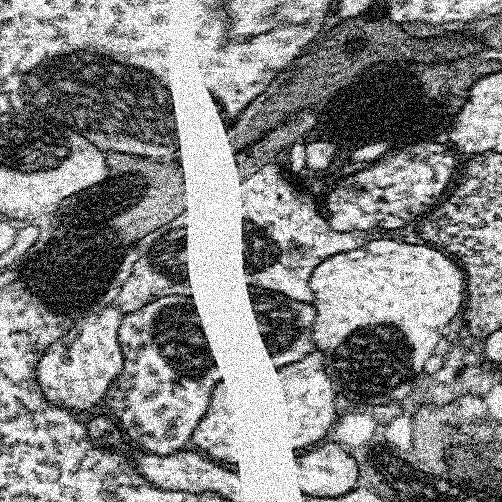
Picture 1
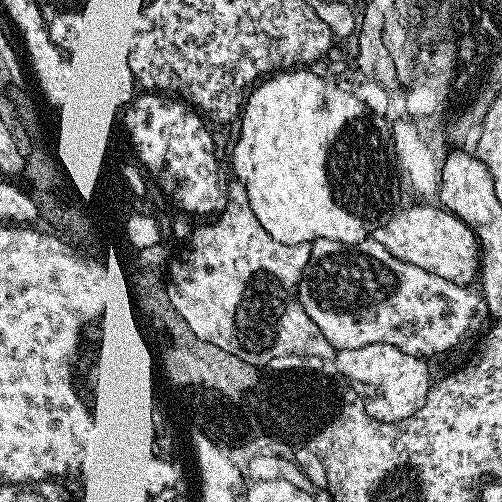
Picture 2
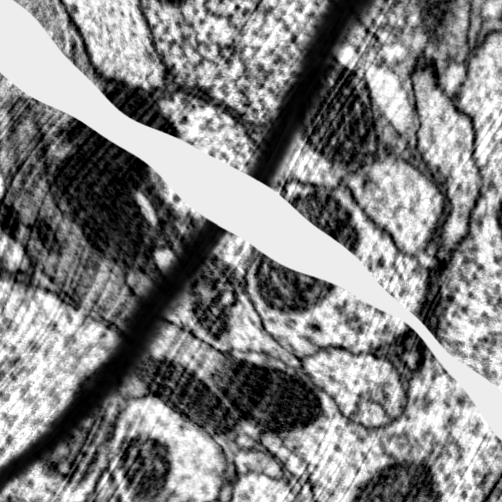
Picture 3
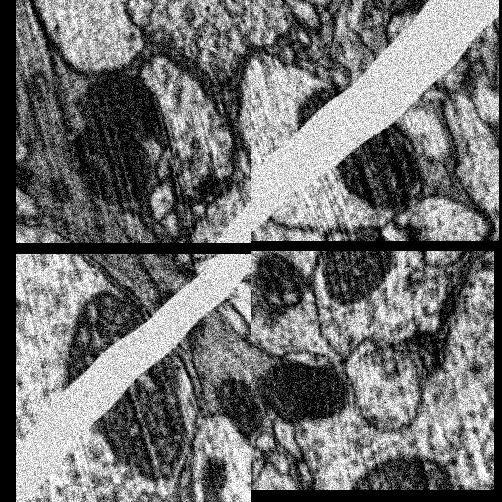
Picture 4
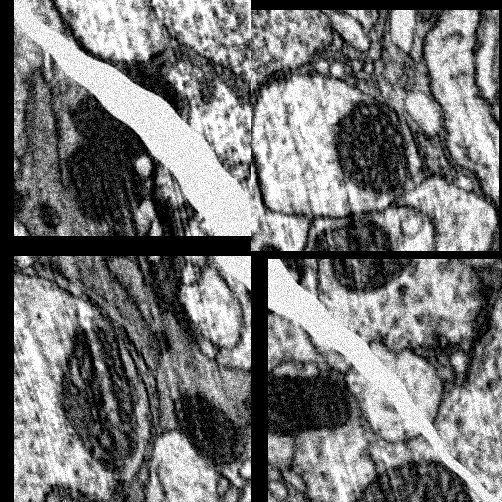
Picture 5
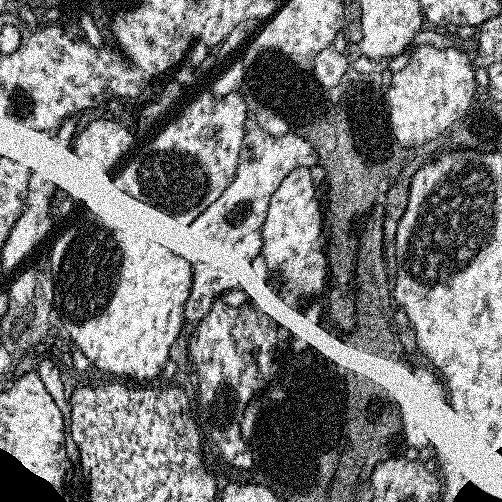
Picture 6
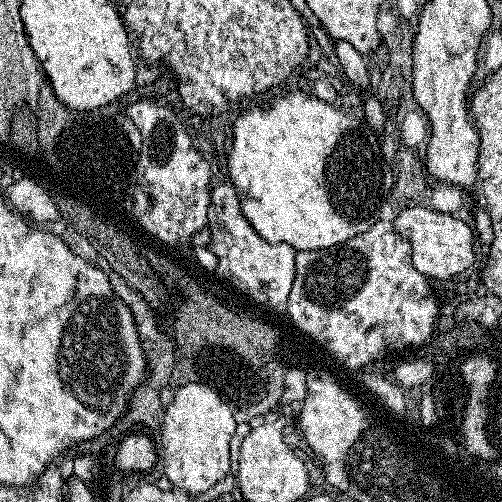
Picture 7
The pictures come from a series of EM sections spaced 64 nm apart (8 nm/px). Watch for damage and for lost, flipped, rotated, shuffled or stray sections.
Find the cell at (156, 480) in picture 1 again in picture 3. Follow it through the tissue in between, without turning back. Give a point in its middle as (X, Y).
(446, 138)

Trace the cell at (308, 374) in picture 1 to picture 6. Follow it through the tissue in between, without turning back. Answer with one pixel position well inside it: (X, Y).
(105, 154)

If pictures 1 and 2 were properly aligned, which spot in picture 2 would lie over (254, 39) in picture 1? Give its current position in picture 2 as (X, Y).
(46, 269)

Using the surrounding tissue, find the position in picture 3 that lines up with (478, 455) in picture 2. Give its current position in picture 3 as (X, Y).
(480, 462)

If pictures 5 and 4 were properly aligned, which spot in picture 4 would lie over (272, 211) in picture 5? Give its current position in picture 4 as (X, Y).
(279, 226)

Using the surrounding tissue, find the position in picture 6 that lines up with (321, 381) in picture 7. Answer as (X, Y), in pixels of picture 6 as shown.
(305, 58)

